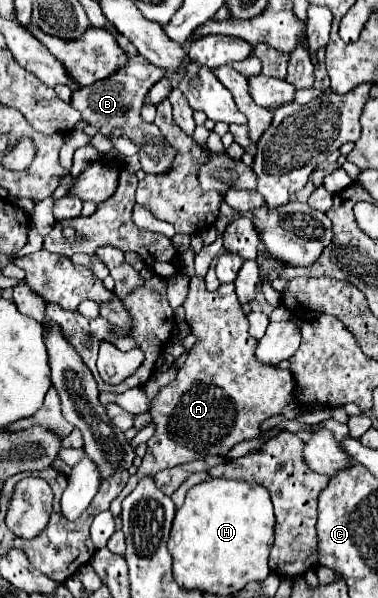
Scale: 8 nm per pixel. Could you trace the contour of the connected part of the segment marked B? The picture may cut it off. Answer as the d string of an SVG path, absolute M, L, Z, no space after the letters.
M137 54L137 56L131 56L127 66L121 68L119 72L115 72L113 78L105 78L103 82L95 82L91 86L77 90L71 100L71 106L81 112L83 120L87 124L99 128L99 132L103 136L109 136L109 138L125 136L125 138L133 140L141 148L139 150L141 168L147 174L167 174L173 168L173 160L177 156L177 150L171 148L171 144L163 138L161 130L155 124L145 124L141 120L143 98L149 92L149 88L163 76L165 76L163 70L159 70L157 66L151 66L145 58L139 58L139 54Z

